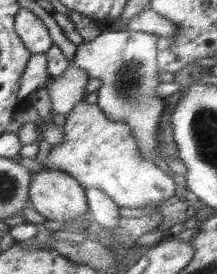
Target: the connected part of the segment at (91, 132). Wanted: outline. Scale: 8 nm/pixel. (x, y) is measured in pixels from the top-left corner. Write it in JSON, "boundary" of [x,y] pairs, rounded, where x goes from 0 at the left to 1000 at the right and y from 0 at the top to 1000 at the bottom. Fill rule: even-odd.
{"boundary":[[[396,354],[318,405],[290,456],[290,511],[244,529],[203,609],[253,613],[341,646],[387,686],[442,682],[525,734],[535,755],[747,748],[806,704],[806,657],[742,599],[677,591],[604,493],[576,442],[521,442],[447,383],[401,376]]]}

